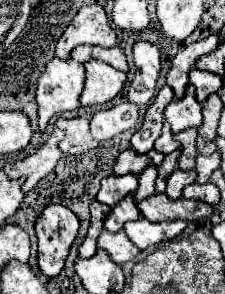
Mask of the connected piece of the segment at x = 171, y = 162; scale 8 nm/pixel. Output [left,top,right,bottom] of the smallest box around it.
[155,149,181,193]

